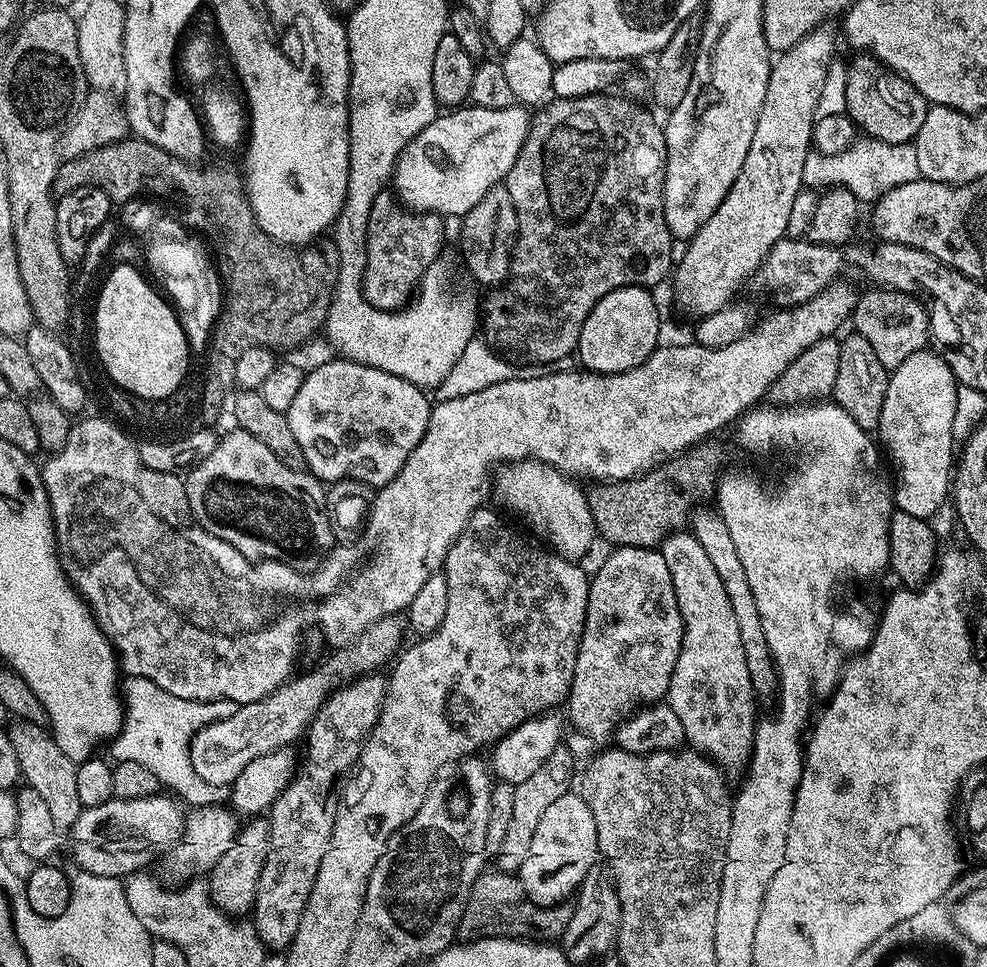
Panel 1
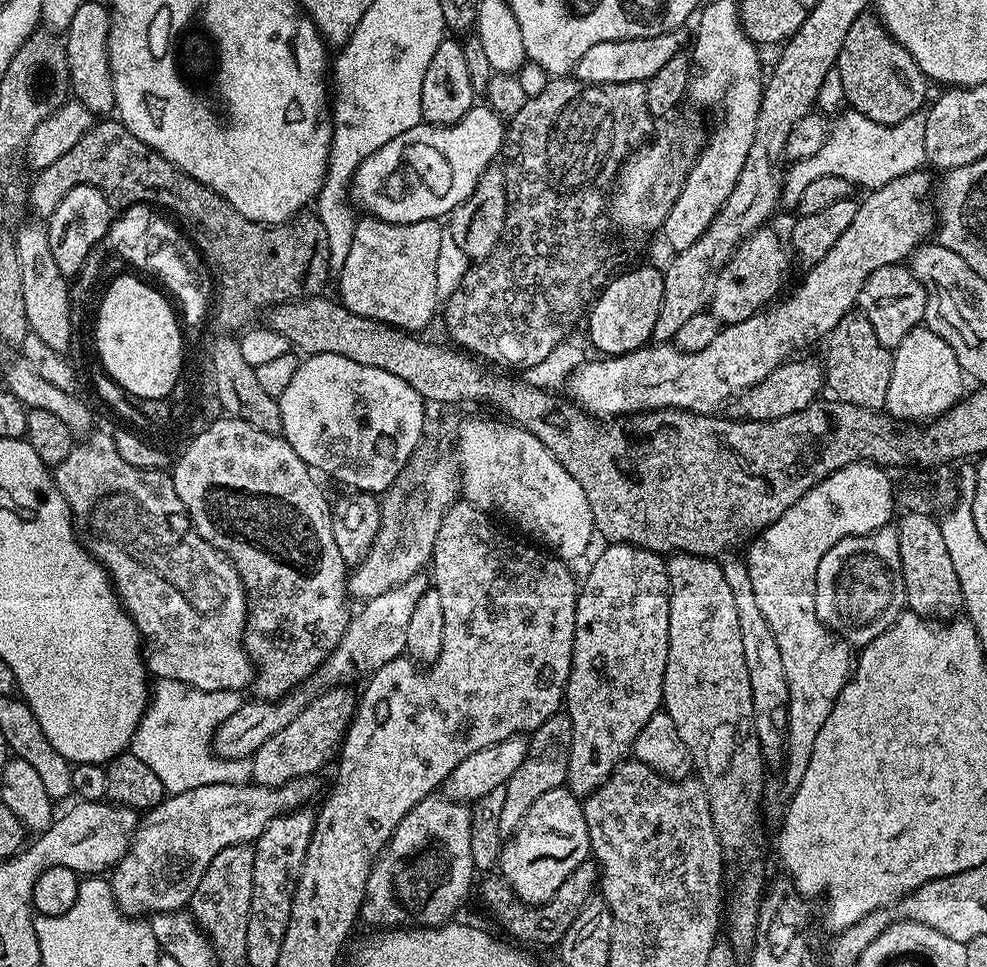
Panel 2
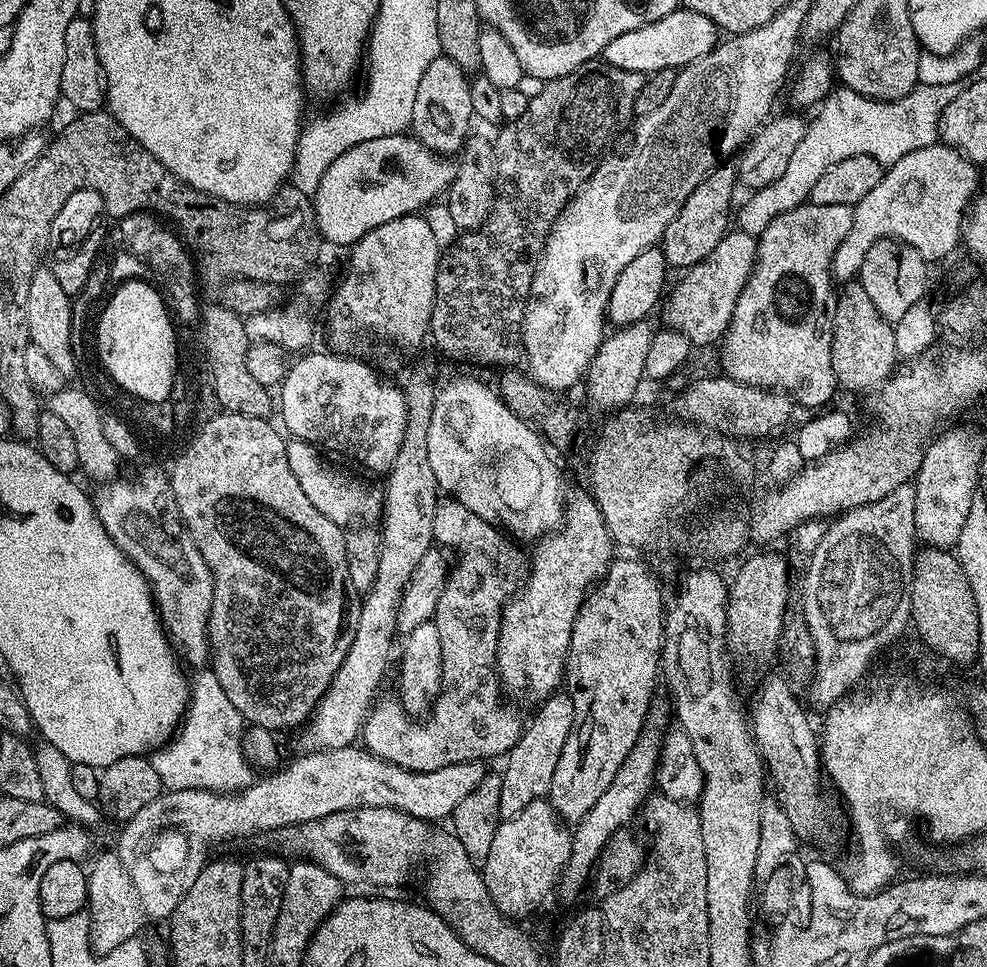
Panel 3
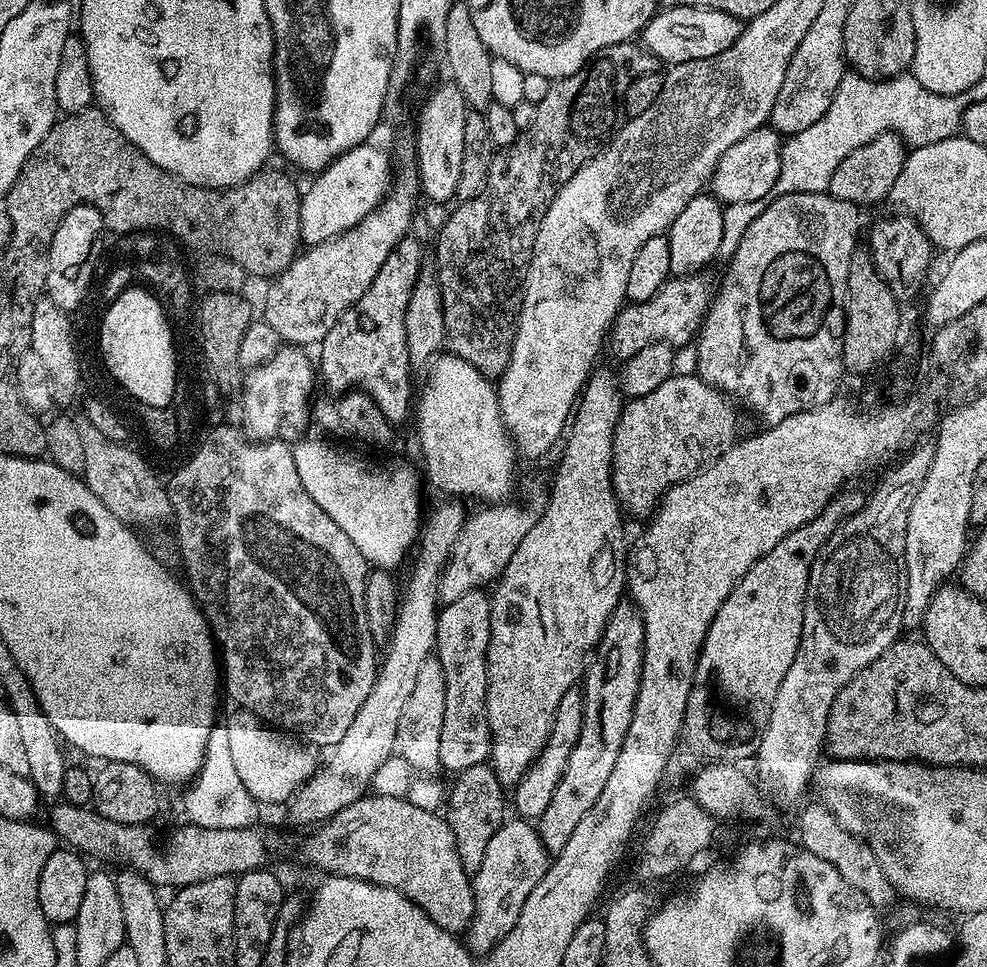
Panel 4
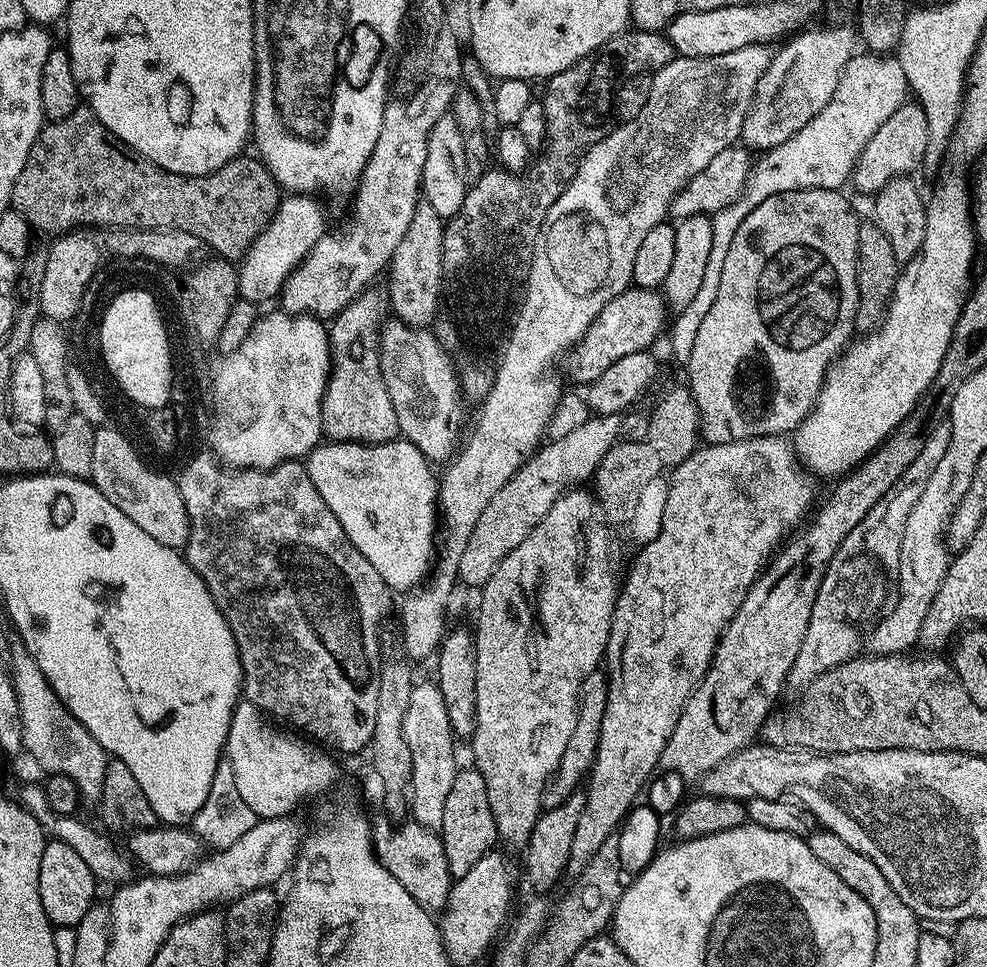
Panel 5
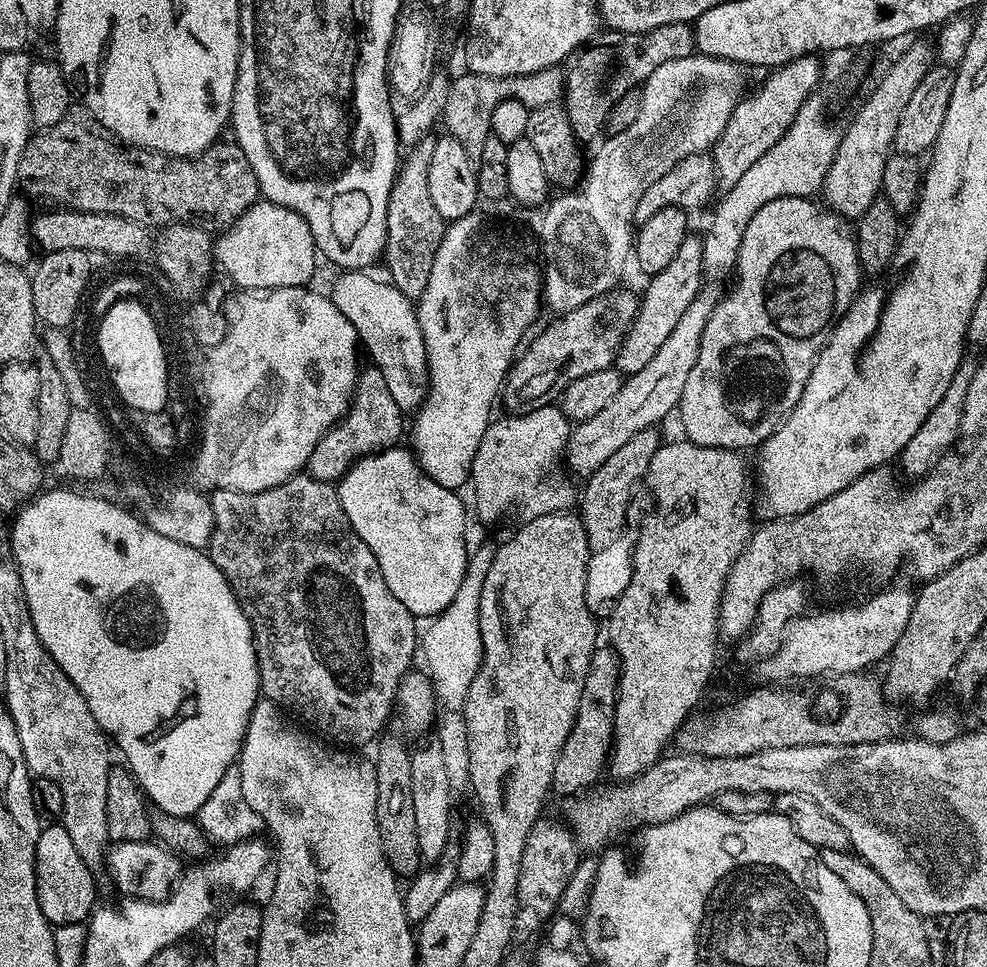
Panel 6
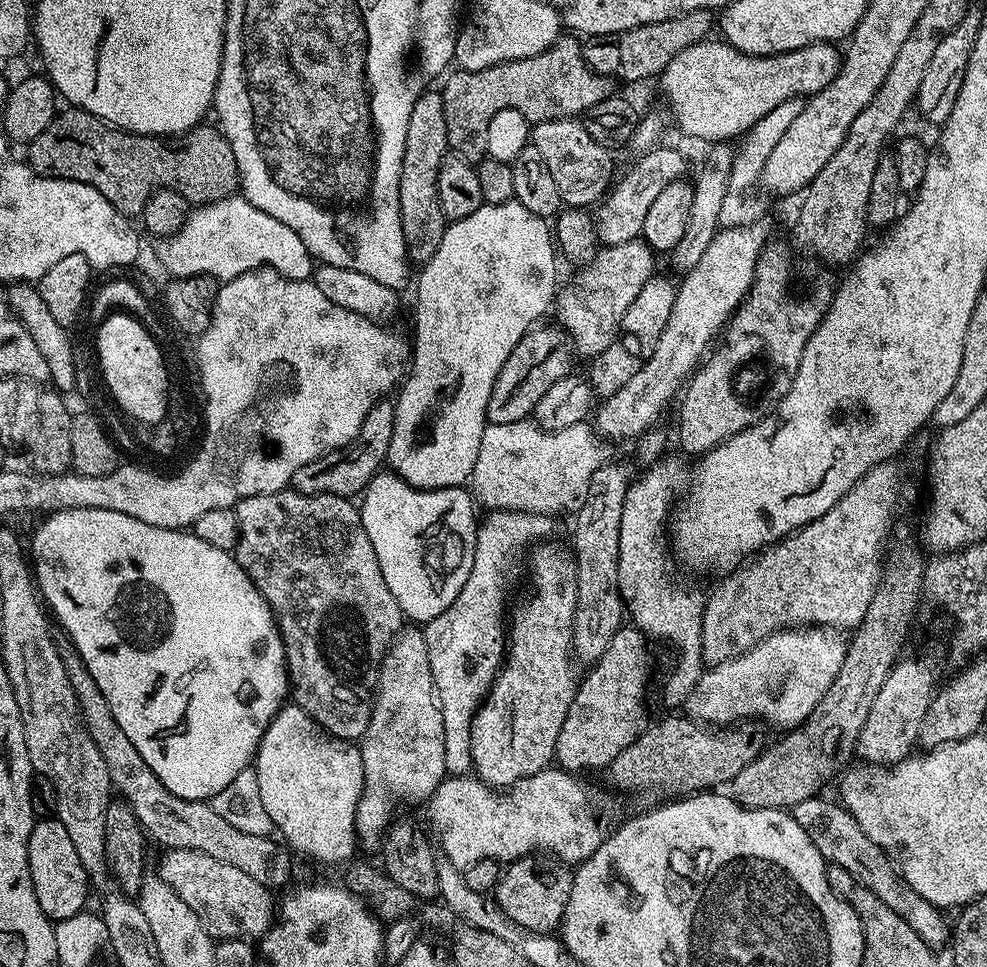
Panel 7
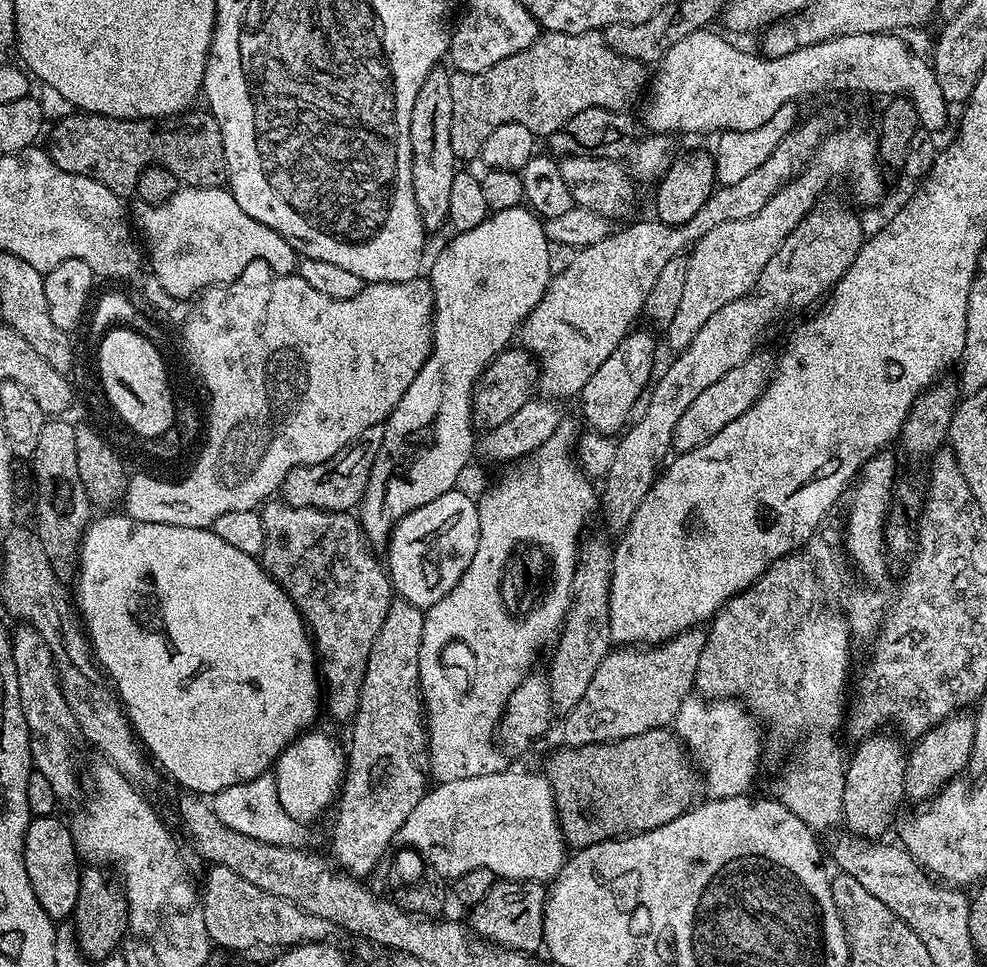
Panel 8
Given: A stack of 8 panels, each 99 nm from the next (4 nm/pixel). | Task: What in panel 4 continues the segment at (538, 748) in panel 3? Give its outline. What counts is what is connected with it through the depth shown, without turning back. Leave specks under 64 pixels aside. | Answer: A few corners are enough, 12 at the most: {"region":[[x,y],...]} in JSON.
{"region":[[566,690],[535,765],[511,789],[515,815],[539,821],[582,734],[584,694]]}

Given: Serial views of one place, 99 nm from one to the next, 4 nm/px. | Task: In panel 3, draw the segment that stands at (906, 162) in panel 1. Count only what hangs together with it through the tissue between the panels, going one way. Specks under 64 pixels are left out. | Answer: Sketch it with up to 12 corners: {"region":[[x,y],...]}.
{"region":[[963,83],[871,100],[833,87],[807,121],[764,208],[735,227],[759,238],[811,197],[834,162],[881,166],[940,140]]}

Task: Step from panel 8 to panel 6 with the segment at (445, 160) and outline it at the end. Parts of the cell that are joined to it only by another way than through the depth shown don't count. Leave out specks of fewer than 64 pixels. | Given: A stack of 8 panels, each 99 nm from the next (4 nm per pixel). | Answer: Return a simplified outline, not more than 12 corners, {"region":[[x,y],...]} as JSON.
{"region":[[436,136],[407,149],[392,183],[383,263],[418,298],[446,222],[430,198]]}

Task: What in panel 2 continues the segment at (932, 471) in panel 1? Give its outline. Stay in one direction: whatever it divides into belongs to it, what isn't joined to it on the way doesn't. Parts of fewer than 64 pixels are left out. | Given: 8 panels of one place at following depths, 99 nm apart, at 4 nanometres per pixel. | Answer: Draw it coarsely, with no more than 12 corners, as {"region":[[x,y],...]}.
{"region":[[921,324],[893,351],[885,411],[943,416],[966,394],[957,355]]}

